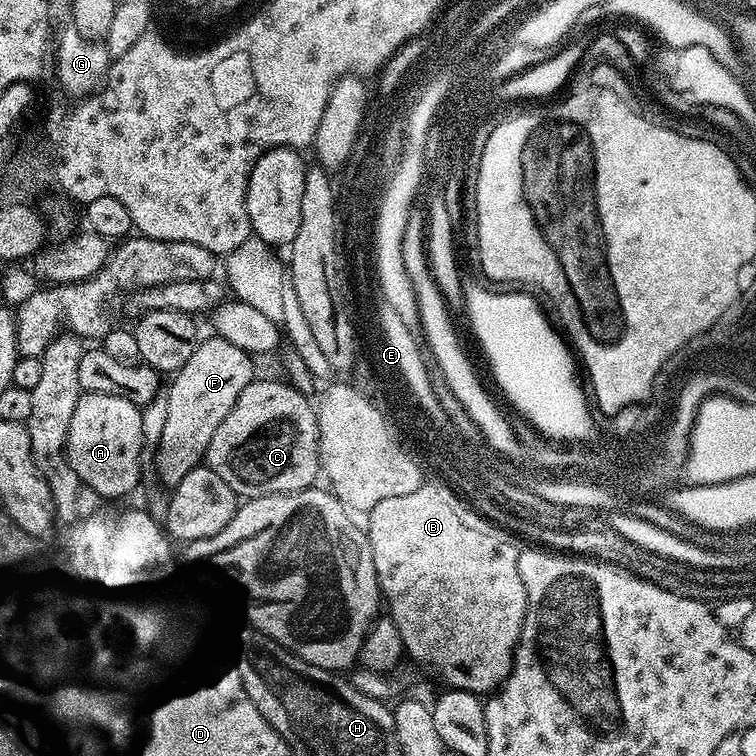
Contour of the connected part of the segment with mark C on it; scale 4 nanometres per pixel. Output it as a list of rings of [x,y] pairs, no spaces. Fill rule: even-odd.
[[[253,379],[252,384],[238,394],[234,410],[222,418],[222,426],[214,430],[214,438],[208,443],[207,467],[212,468],[237,497],[300,492],[313,487],[321,475],[320,427],[313,401],[280,380]]]

